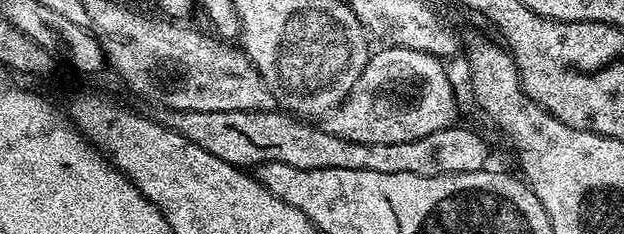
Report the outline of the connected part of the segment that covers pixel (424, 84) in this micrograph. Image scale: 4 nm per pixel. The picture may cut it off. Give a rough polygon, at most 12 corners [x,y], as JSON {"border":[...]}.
{"border":[[382,46],[328,134],[412,142],[455,127],[439,57]]}

